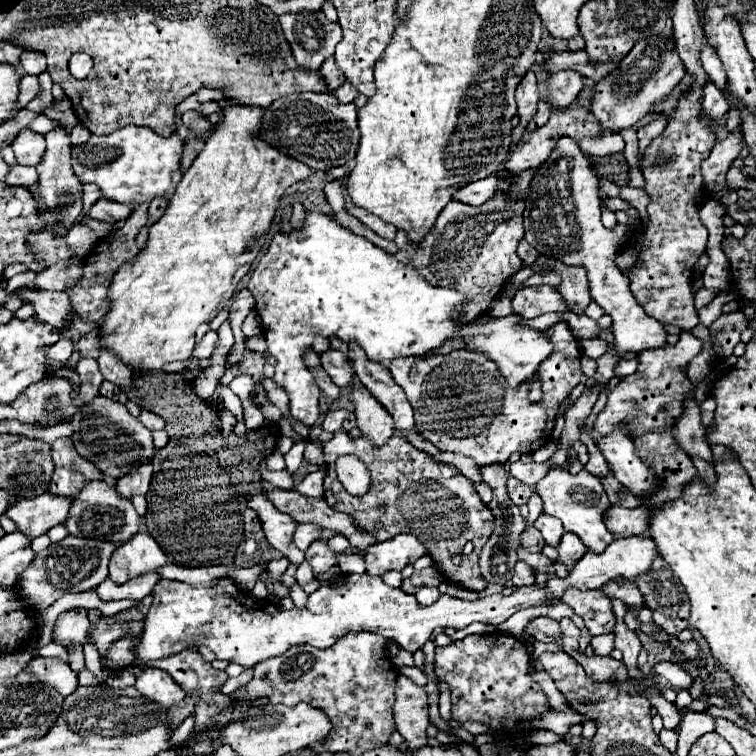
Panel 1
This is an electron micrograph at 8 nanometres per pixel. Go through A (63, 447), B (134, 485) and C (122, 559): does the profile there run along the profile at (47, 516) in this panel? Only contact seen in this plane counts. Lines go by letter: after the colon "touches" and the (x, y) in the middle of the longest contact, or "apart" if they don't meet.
A: touches (60, 495)
B: apart
C: apart

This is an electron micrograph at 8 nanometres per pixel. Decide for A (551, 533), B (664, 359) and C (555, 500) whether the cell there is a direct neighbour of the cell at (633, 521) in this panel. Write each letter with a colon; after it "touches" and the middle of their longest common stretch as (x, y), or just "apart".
A: apart
B: touches (628, 507)
C: touches (606, 526)

